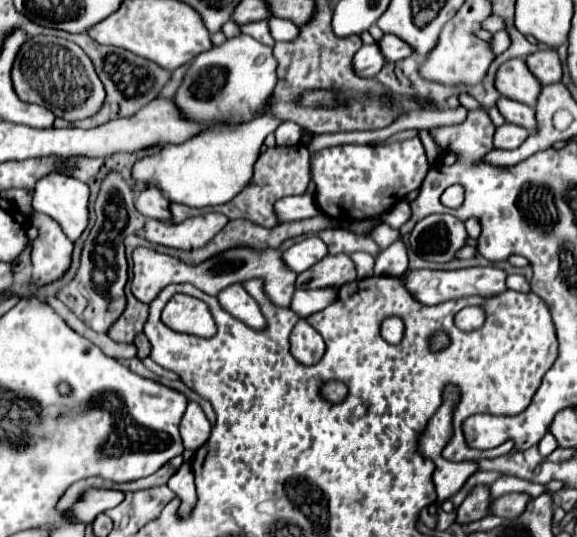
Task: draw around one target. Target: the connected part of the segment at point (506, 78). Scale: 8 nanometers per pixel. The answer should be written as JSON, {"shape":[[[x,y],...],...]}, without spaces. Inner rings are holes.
{"shape":[[[511,58],[509,62],[501,64],[495,74],[495,88],[501,96],[523,102],[527,106],[535,106],[541,84],[533,74],[529,74],[523,58]]]}

